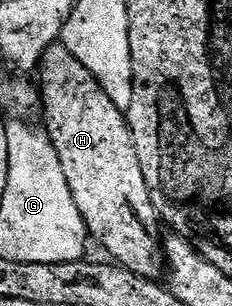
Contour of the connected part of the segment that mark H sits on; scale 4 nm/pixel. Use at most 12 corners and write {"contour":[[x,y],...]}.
{"contour":[[63,42],[42,123],[84,228],[138,277],[166,271],[125,112]]}

